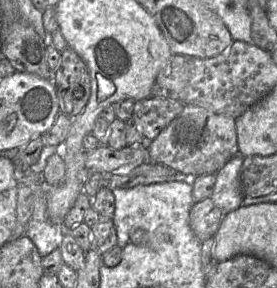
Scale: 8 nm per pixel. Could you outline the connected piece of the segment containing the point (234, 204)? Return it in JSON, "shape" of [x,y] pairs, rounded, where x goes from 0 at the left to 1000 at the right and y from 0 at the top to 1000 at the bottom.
{"shape":[[[845,538],[776,604],[780,625],[762,688],[805,743],[877,712],[881,670],[866,625],[877,549],[870,538]]]}

